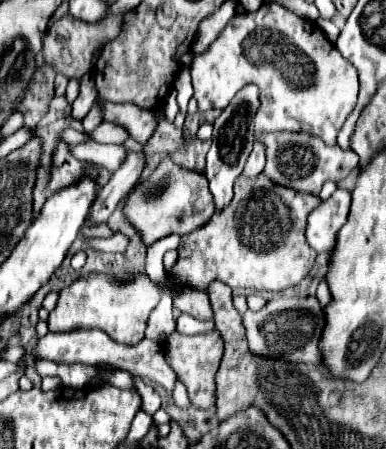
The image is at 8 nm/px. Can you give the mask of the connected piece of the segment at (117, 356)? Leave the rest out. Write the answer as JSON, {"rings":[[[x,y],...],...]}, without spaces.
{"rings":[[[71,330],[71,332],[49,332],[47,336],[43,336],[35,348],[35,354],[43,360],[53,360],[53,362],[83,362],[83,364],[91,364],[91,366],[103,366],[103,362],[107,362],[107,366],[111,368],[119,368],[119,370],[127,370],[131,374],[137,374],[145,380],[153,380],[157,384],[161,384],[169,394],[173,392],[175,386],[175,372],[171,370],[171,366],[165,362],[165,352],[163,348],[145,338],[141,340],[137,346],[125,346],[125,344],[117,344],[113,340],[109,340],[109,336],[105,336],[101,330]]]}

